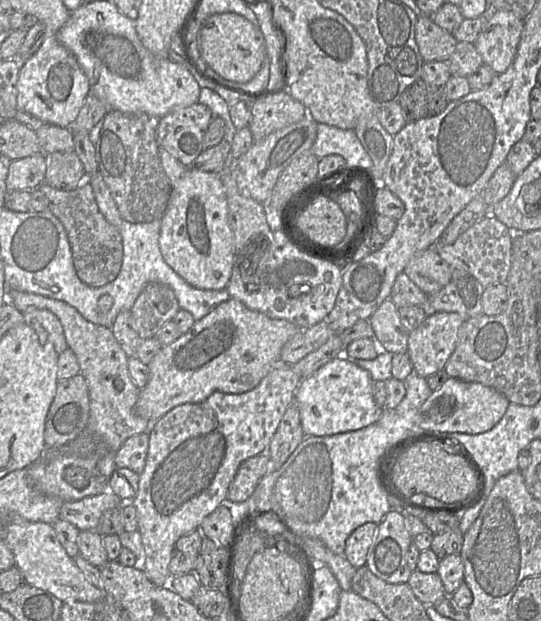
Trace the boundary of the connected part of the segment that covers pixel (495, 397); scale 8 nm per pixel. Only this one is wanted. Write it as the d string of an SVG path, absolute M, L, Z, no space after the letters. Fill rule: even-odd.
M448 378L419 408L416 414L416 425L428 431L482 434L499 423L509 404L509 400L504 395L478 382Z

